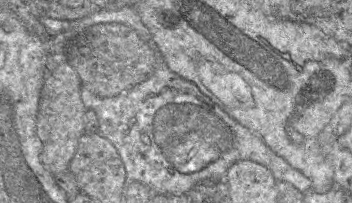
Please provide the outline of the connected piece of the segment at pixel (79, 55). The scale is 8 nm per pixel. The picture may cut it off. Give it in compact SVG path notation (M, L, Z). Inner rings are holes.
M120 23L92 25L68 46L64 59L93 94L114 97L147 80L156 68L155 50L135 30Z

